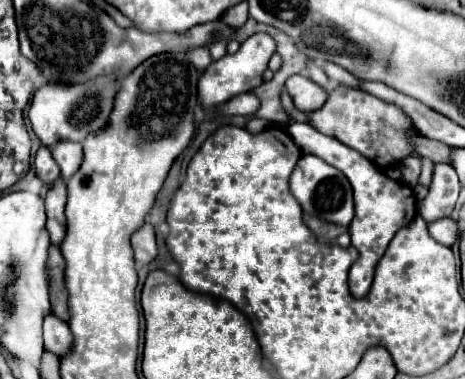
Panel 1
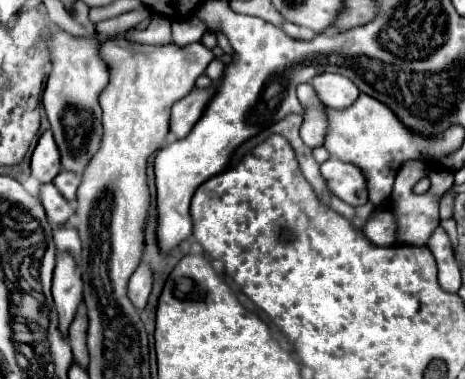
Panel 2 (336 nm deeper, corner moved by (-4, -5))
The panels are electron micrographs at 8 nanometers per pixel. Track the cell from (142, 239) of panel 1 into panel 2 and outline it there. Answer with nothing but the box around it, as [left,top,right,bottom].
[127,265,153,313]

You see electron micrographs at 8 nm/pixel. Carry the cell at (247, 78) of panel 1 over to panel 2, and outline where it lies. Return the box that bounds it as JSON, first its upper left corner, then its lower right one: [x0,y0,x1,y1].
[169,89,213,139]

